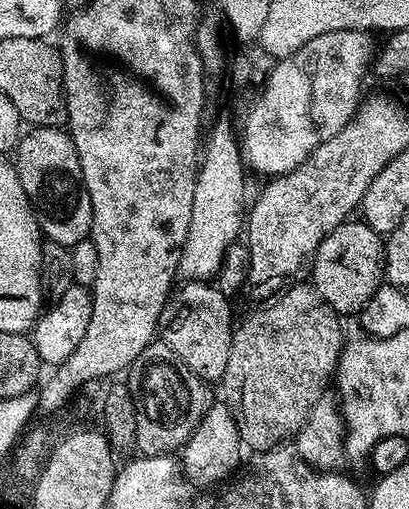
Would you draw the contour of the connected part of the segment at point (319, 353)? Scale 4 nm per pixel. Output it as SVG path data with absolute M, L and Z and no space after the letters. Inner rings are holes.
M290 285L283 291L286 292L276 296L267 307L252 312L242 324L237 324L228 369L224 369L220 380L220 386L226 390L224 402L238 426L238 436L254 453L285 444L289 435L290 438L297 436L316 401L323 398L325 391L322 390L331 382L336 356L344 343L338 312L326 304L313 286Z

